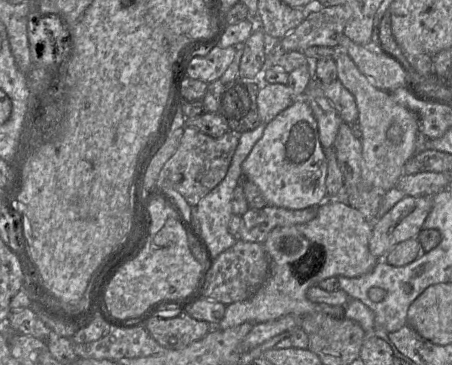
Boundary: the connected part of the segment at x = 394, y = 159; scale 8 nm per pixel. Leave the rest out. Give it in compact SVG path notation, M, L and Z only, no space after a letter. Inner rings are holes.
M343 50L336 55L338 79L342 85L353 94L358 108L358 123L362 129L362 158L361 158L361 177L363 182L371 187L379 187L385 191L395 187L403 175L403 166L418 152L418 116L409 111L406 107L398 104L387 91L378 89L374 83L362 74L351 57ZM397 124L402 129L402 138L399 143L394 143L387 137L387 131L391 125Z

